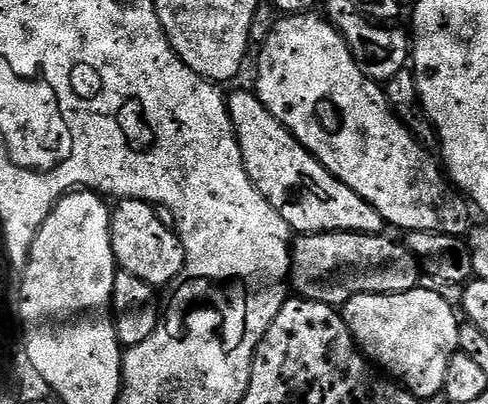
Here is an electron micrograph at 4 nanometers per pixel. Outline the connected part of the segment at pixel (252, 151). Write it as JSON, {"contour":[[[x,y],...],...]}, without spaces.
{"contour":[[[251,89],[248,90],[236,90],[233,94],[229,93],[227,95],[228,111],[230,112],[232,123],[234,124],[238,148],[242,152],[242,164],[246,168],[250,180],[258,188],[258,192],[262,192],[262,196],[266,196],[266,200],[270,200],[270,204],[274,204],[278,216],[282,216],[282,220],[286,220],[288,227],[297,235],[339,233],[383,235],[386,230],[386,223],[383,216],[366,200],[362,200],[362,196],[358,196],[358,192],[354,192],[354,188],[342,184],[342,180],[338,180],[334,177],[333,174],[269,112],[266,108],[266,104],[262,104],[259,94],[253,92]]]}

